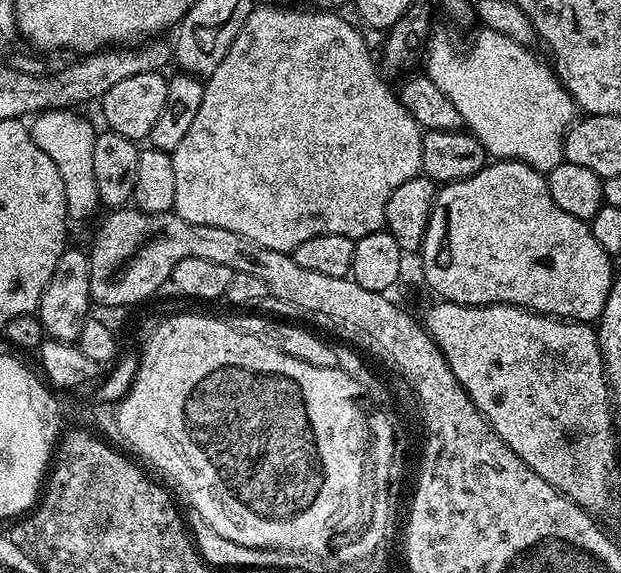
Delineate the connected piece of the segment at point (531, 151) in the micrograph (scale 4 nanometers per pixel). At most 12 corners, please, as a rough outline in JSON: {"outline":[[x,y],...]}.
{"outline":[[477,30],[426,73],[493,160],[564,159],[578,108],[535,50]]}

